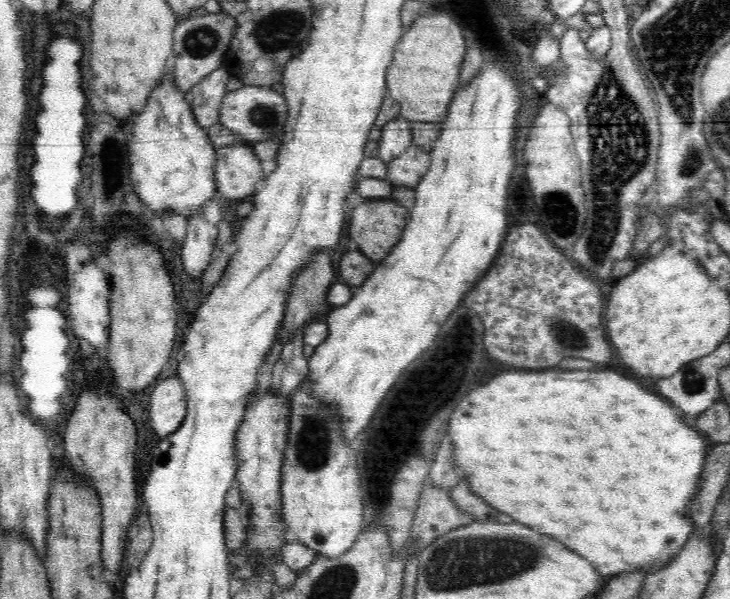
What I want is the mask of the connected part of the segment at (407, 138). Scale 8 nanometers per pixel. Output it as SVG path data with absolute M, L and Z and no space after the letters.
M398 116L381 128L377 157L382 162L388 163L400 156L412 144L411 121Z

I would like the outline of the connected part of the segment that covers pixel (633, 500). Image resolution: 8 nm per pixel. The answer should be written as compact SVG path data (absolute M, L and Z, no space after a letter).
M552 367L541 370L542 372L516 372L516 370L500 372L488 384L472 388L472 392L456 406L450 418L448 434L452 436L452 442L456 446L454 460L458 462L462 474L470 480L474 494L482 496L490 506L512 516L516 522L560 540L570 550L592 562L605 578L622 572L632 572L636 568L644 568L646 575L664 568L672 558L678 556L678 552L688 542L688 536L696 531L686 516L686 508L690 500L696 496L704 471L708 453L705 436L696 428L686 425L678 416L678 410L667 399L662 396L658 398L656 394L638 386L634 380L624 378L622 376L624 372L621 370L610 370L610 367L599 367L594 370L561 370Z

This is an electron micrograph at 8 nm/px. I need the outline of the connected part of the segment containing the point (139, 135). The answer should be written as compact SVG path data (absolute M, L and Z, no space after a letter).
M171 74L160 78L142 112L121 122L120 131L126 133L130 153L131 187L146 205L148 218L174 213L188 222L188 219L203 213L204 204L217 193L215 150L207 129L196 122L189 95L177 90Z

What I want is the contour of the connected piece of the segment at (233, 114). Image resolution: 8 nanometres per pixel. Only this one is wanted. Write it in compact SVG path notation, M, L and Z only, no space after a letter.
M252 85L231 87L223 98L219 123L230 129L239 141L263 141L280 138L288 117L288 107L284 95L276 93L270 87Z

